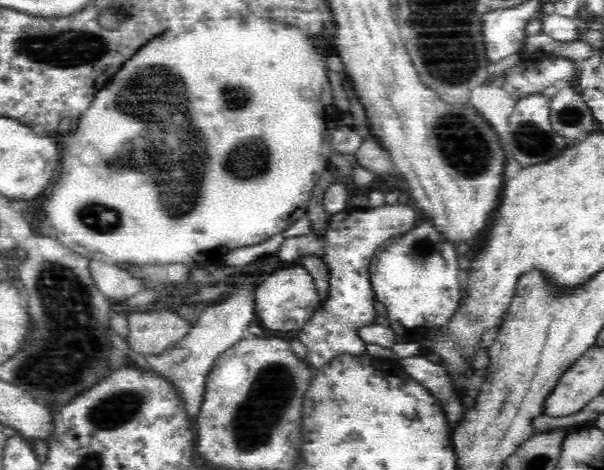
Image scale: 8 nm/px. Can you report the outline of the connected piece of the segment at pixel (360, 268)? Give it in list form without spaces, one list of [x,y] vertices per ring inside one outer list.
[[[386,205],[380,209],[364,211],[347,210],[331,214],[330,222],[322,239],[315,235],[284,238],[274,256],[284,265],[296,264],[300,254],[312,252],[325,261],[330,269],[328,303],[317,307],[304,327],[298,329],[293,337],[306,347],[306,363],[317,369],[330,361],[336,354],[348,352],[364,354],[366,343],[356,337],[354,328],[376,324],[376,297],[369,280],[368,257],[372,257],[380,247],[396,237],[406,235],[418,225],[417,213],[410,205]]]

